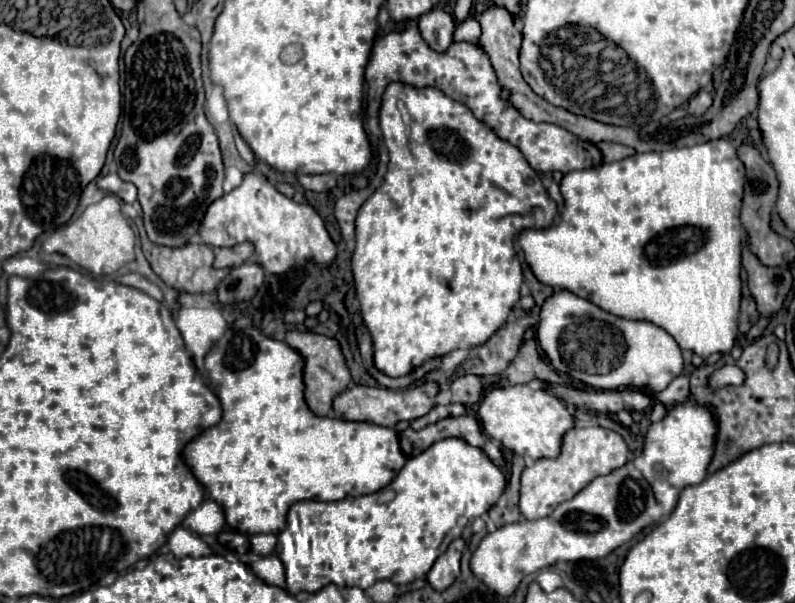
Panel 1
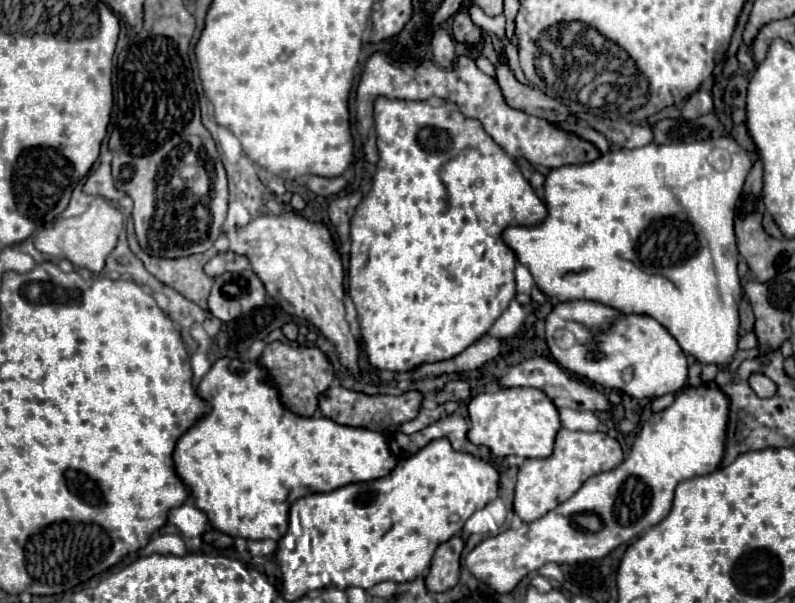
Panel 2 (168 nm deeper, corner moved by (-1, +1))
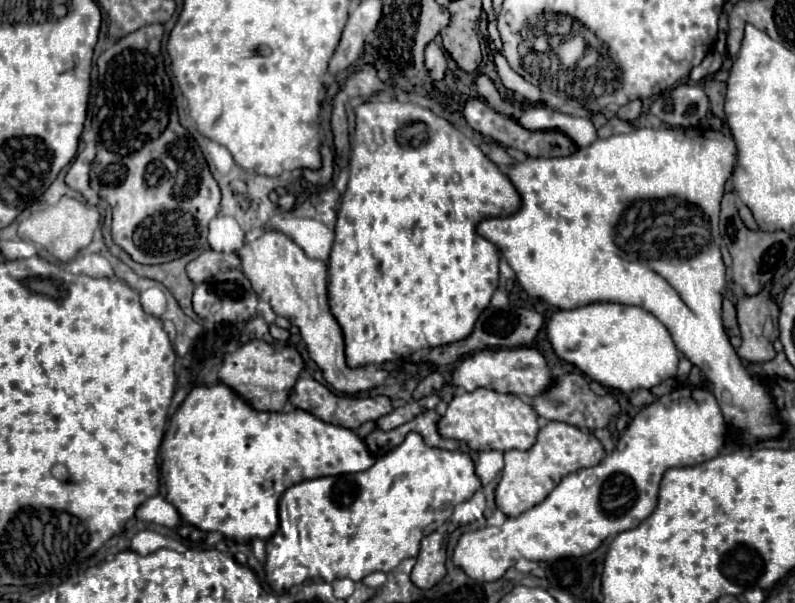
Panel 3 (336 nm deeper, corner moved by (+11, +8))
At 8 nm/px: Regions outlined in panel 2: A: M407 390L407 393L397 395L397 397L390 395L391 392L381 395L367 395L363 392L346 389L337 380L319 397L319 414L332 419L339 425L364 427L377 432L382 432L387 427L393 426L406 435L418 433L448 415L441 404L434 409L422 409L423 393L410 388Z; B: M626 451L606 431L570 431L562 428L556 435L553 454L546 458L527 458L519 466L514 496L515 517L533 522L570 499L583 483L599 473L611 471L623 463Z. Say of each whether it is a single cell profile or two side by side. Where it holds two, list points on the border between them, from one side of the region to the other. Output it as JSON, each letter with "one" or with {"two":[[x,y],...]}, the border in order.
{"A":{"two":[[421,408],[413,418],[395,427]]},"B":"one"}

